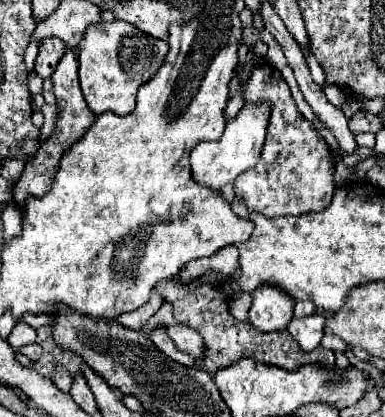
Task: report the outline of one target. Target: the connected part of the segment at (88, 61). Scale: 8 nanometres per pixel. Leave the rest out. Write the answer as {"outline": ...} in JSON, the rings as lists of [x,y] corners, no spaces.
{"outline":[[[125,21],[95,23],[85,29],[85,35],[79,43],[79,81],[81,91],[89,109],[99,115],[113,111],[115,115],[127,115],[135,109],[137,89],[147,83],[163,65],[167,55],[167,41],[145,35]]]}

